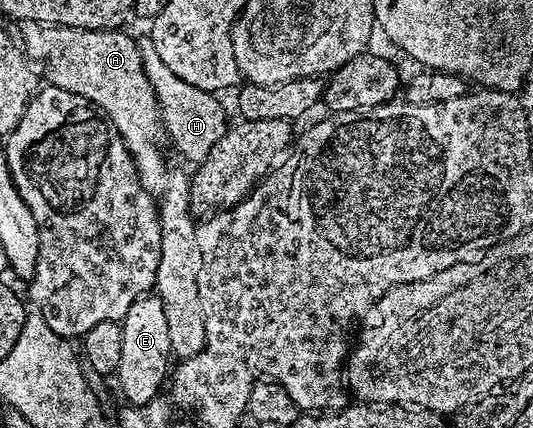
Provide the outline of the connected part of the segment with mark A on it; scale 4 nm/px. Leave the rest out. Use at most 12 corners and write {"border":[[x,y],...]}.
{"border":[[24,23],[51,86],[110,117],[156,201],[177,360],[206,343],[189,172],[127,30]]}

